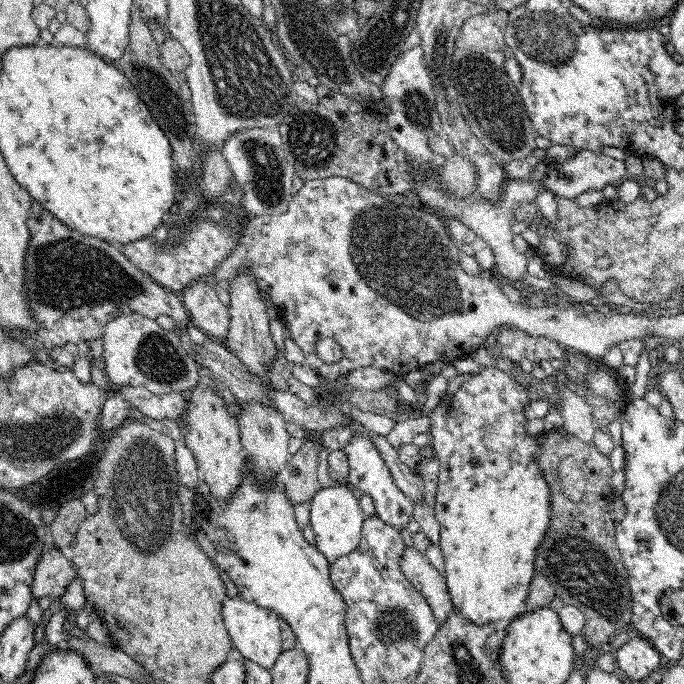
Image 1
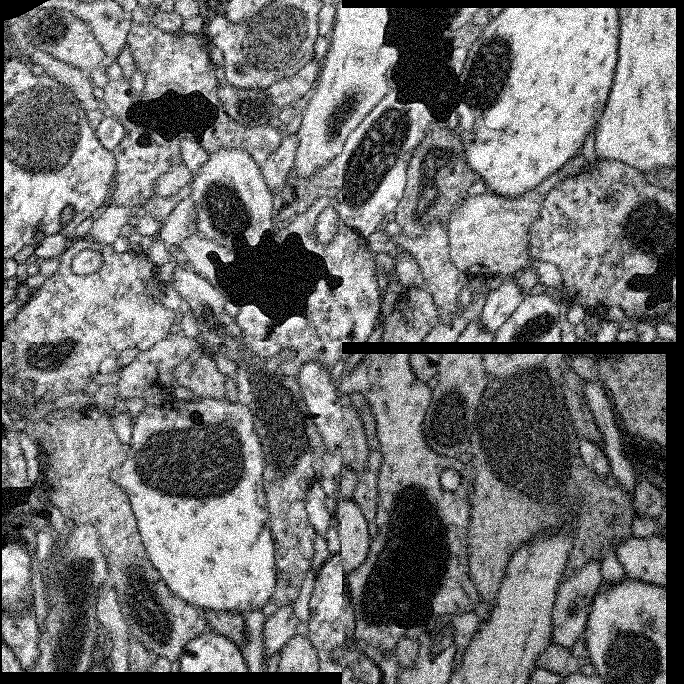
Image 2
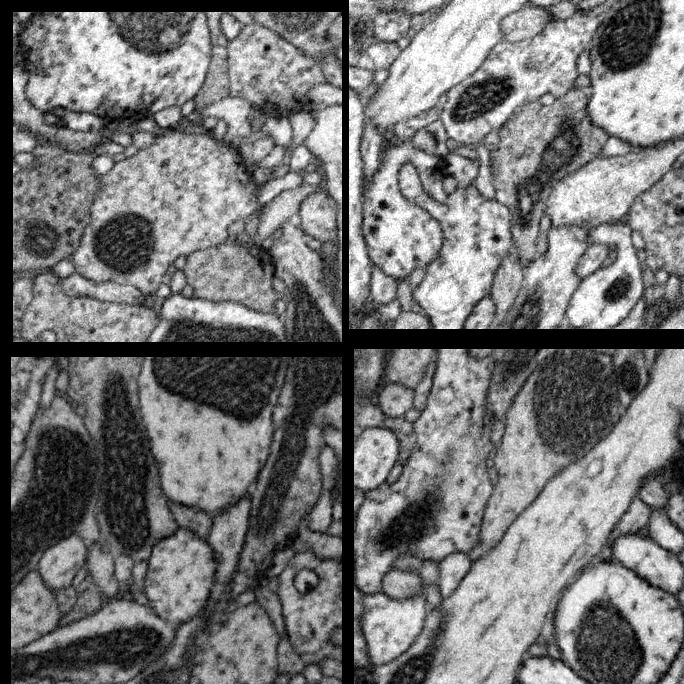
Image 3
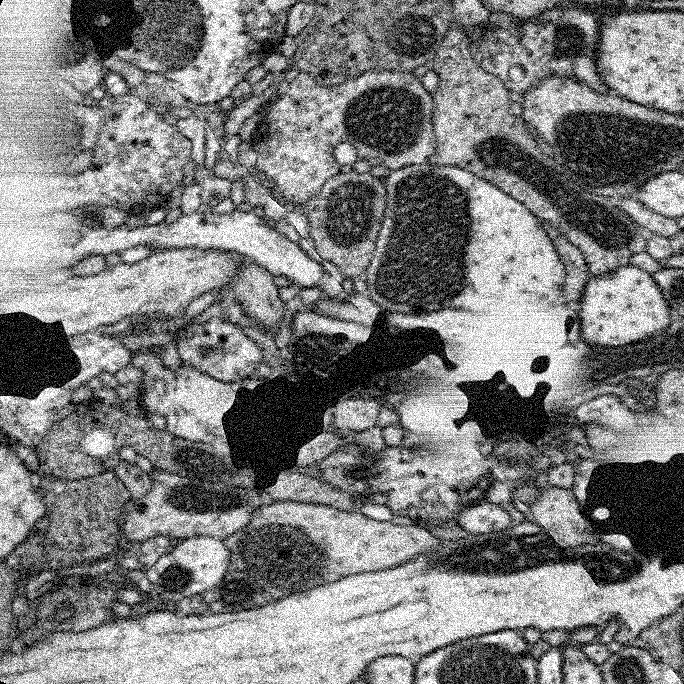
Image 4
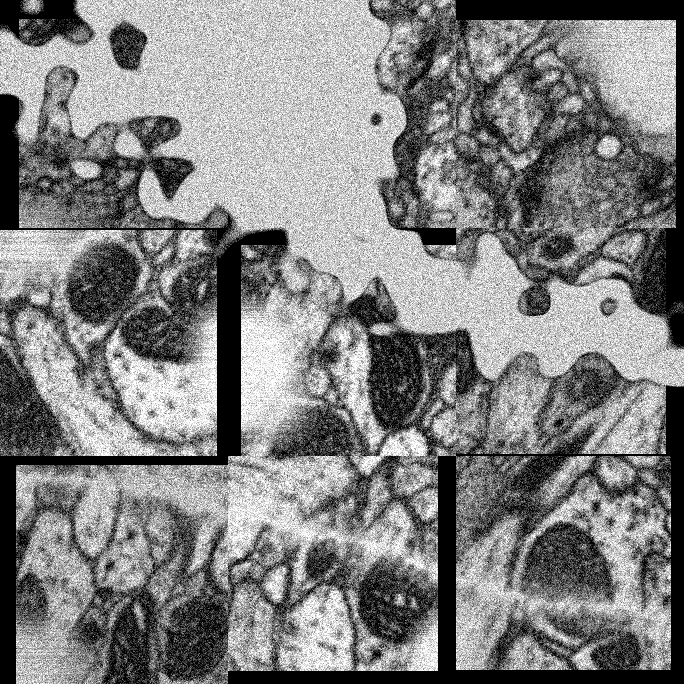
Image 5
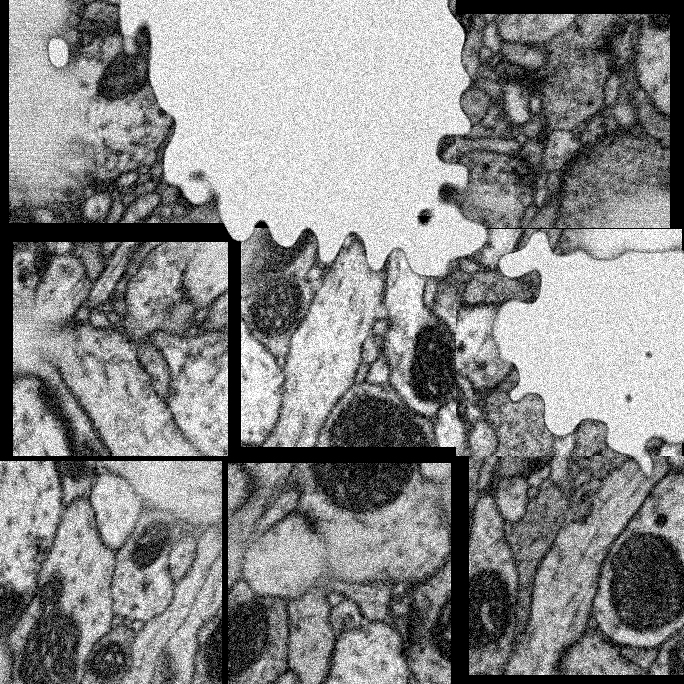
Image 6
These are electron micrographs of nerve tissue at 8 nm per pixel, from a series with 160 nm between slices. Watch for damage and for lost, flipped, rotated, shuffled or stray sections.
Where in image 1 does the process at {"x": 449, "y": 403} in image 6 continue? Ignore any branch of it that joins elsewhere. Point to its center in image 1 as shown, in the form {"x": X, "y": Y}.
{"x": 337, "y": 518}

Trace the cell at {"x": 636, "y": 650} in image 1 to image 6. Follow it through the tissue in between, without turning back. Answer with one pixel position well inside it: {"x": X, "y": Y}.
{"x": 116, "y": 507}

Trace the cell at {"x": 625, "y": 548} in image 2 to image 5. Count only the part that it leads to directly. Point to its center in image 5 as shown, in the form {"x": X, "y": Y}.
{"x": 615, "y": 475}

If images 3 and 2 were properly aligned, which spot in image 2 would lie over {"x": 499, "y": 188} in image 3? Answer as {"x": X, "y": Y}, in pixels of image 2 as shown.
{"x": 413, "y": 244}

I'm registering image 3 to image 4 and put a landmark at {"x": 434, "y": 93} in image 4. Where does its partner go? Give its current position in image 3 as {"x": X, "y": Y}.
{"x": 84, "y": 288}

